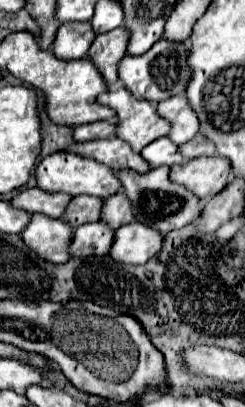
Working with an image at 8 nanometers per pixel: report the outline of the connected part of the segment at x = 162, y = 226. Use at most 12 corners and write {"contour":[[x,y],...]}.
{"contour":[[167,166],[119,170],[135,222],[161,234],[191,224],[199,198]]}

